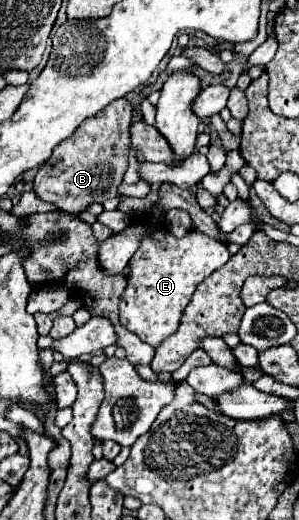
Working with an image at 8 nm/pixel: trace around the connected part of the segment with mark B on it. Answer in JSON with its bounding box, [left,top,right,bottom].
[33,98,131,216]

